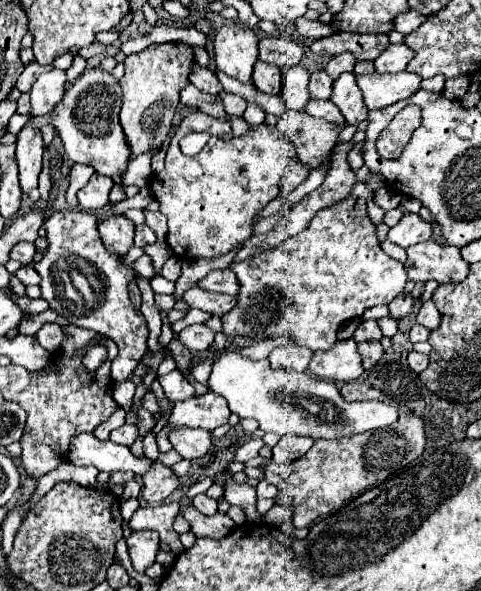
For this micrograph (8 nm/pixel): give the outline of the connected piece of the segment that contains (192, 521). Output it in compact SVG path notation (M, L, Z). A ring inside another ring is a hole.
M193 507L185 509L185 519L191 525L191 531L197 537L211 537L211 539L223 539L231 533L231 529L235 527L233 519L227 517L226 514L216 513L213 516L203 515Z

